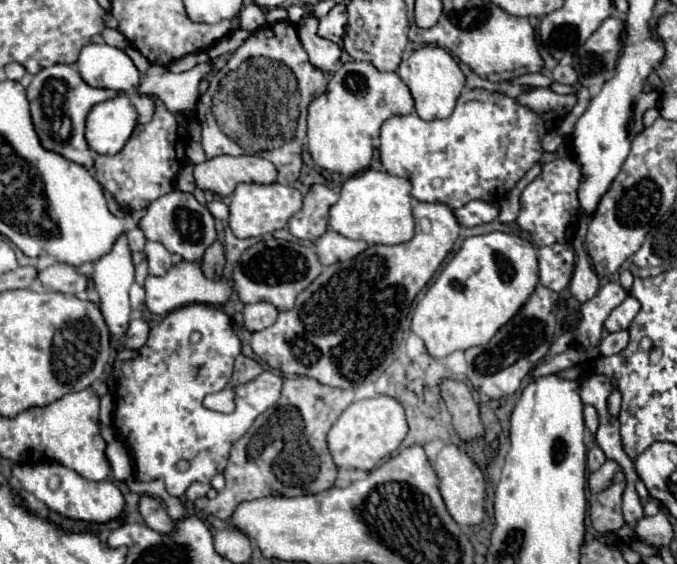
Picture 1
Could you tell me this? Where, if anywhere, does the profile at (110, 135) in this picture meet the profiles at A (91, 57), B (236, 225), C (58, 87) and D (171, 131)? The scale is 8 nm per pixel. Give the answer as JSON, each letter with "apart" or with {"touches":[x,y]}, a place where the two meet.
{"A":{"touches":[127,91]},"B":"apart","C":{"touches":[85,122]},"D":{"touches":[123,145]}}

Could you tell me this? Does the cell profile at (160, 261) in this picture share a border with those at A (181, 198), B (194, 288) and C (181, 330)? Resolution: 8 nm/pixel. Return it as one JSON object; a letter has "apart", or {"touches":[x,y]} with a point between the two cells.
{"A":{"touches":[160,243]},"B":{"touches":[164,274]},"C":"apart"}

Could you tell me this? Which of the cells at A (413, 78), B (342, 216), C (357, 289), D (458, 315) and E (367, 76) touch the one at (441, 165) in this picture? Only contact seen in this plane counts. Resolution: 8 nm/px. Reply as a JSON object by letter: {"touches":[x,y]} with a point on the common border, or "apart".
{"A":{"touches":[445,117]},"B":{"touches":[402,177]},"C":{"touches":[436,201]},"D":"apart","E":{"touches":[389,117]}}

